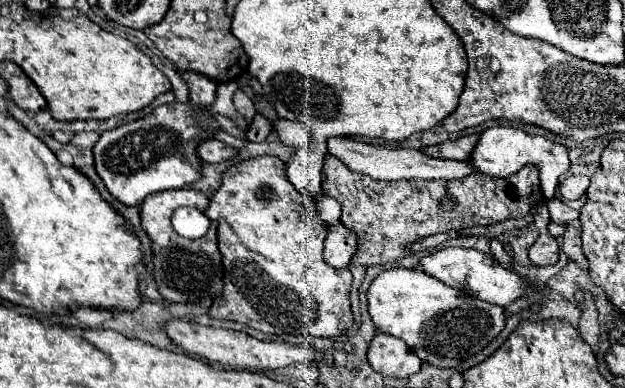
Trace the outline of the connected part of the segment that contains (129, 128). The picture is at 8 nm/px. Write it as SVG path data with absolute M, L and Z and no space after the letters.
M179 71L179 75L189 86L189 103L161 105L145 119L101 133L93 147L97 175L103 179L107 191L123 205L135 207L151 193L185 187L199 177L201 161L197 159L195 149L201 141L213 139L219 125L210 111L195 117L193 109L209 107L215 101L217 83L193 71Z

